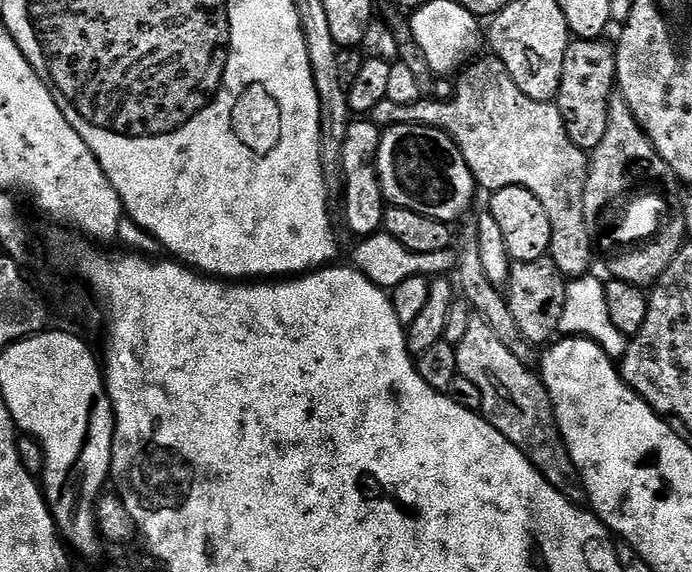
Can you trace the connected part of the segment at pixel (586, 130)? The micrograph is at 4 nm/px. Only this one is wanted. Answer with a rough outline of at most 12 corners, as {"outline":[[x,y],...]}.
{"outline":[[573,39],[554,101],[568,139],[606,138],[616,82],[607,39]]}

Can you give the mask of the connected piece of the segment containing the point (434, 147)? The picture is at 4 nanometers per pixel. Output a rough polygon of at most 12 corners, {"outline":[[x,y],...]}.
{"outline":[[441,128],[380,137],[375,165],[391,207],[446,225],[478,193]]}

